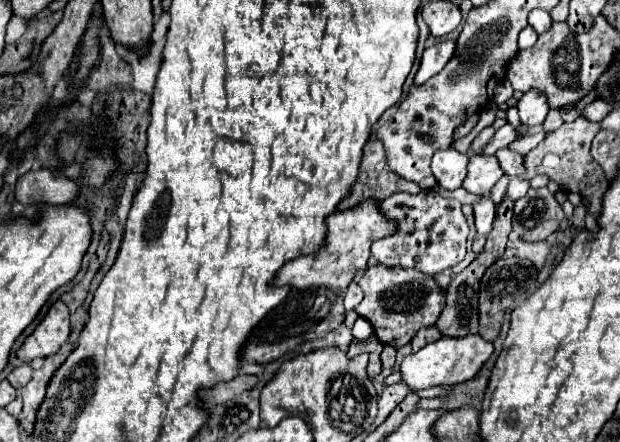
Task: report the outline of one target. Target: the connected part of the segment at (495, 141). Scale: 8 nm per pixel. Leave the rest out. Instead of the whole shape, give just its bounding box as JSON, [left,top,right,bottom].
[483,124,519,154]

